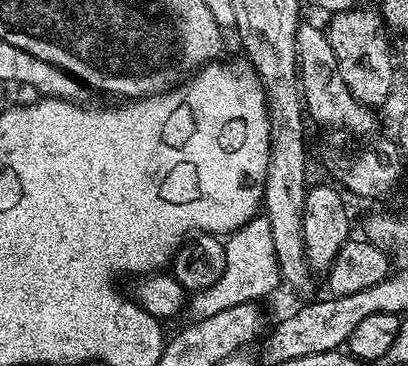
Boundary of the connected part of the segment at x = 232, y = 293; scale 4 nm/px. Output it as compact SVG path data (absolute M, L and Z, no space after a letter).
M258 214L252 220L248 220L237 232L228 233L225 240L225 253L227 254L227 266L223 270L219 282L215 282L215 286L207 286L207 290L192 293L191 299L188 301L188 311L190 313L193 311L194 317L220 314L221 311L228 310L231 306L264 301L264 296L269 296L277 287L282 287L281 267L275 252L275 238L271 238L271 222L268 216Z

